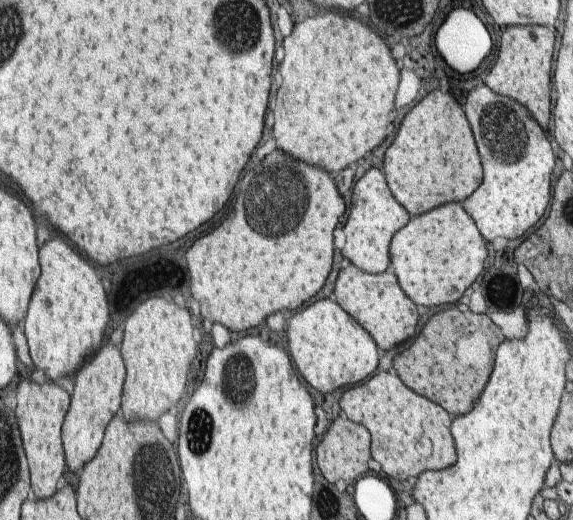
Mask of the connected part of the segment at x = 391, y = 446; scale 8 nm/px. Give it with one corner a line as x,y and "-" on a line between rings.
394,371
375,374
361,386
347,390
339,404
342,414
370,429
371,436
374,437
375,460
381,465
381,470
395,480
403,480
406,483
409,477
417,478
423,472
438,471
458,462
457,446
453,446
453,438
449,432
451,418
447,410
435,401
416,393

